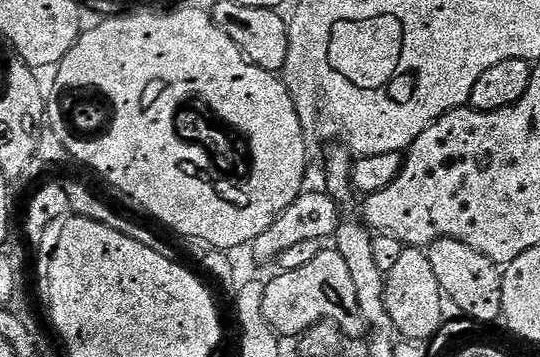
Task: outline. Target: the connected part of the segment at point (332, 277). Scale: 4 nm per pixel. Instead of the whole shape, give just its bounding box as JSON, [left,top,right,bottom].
[263,250,368,337]

